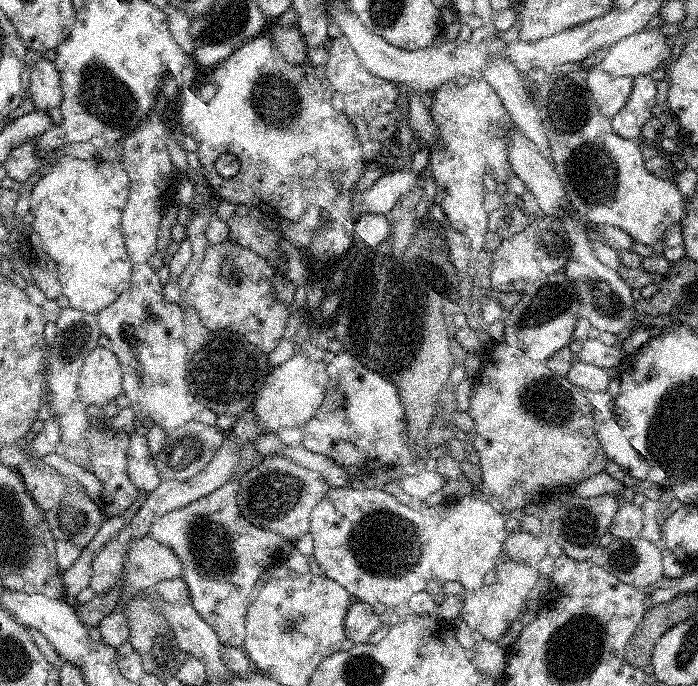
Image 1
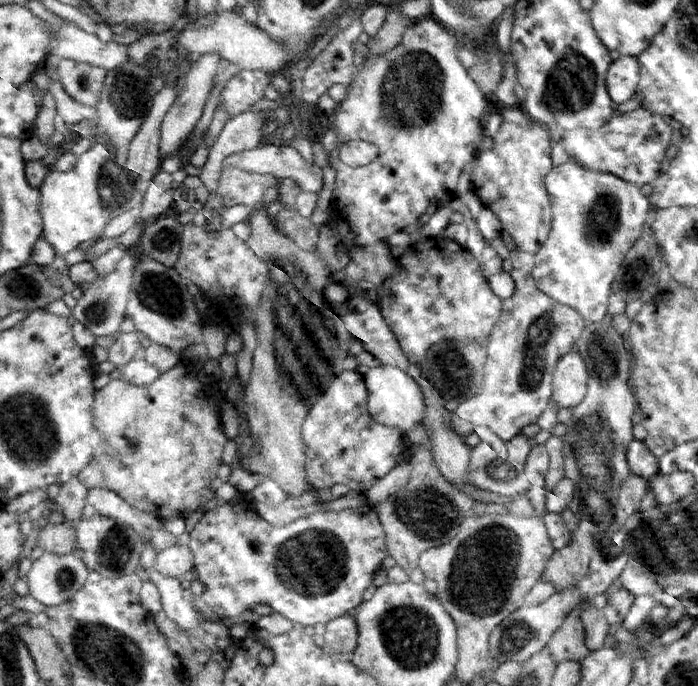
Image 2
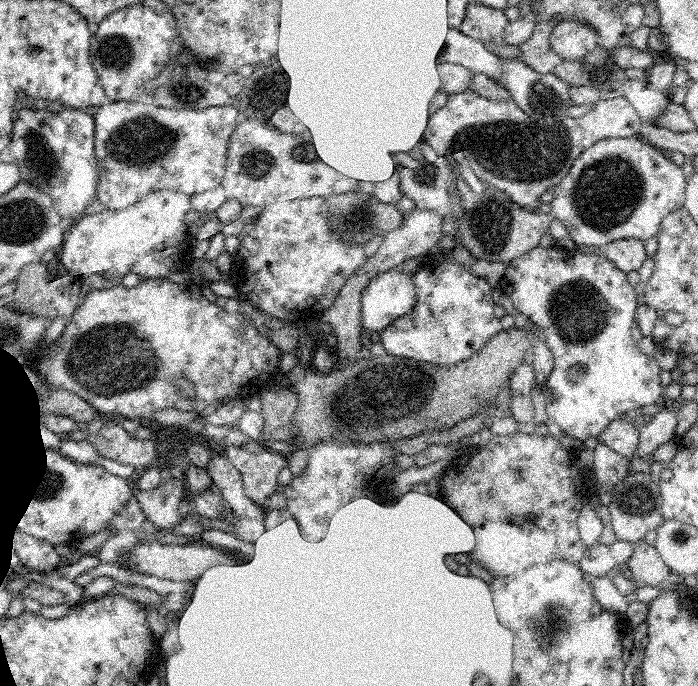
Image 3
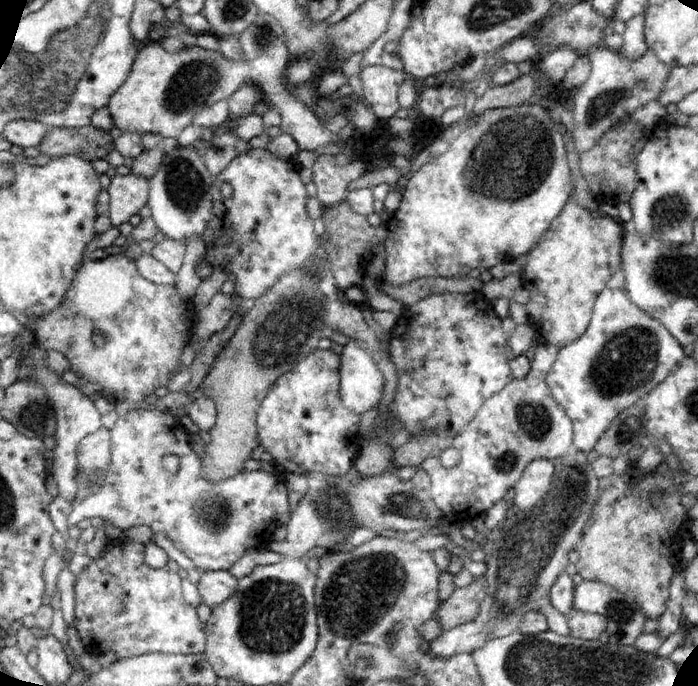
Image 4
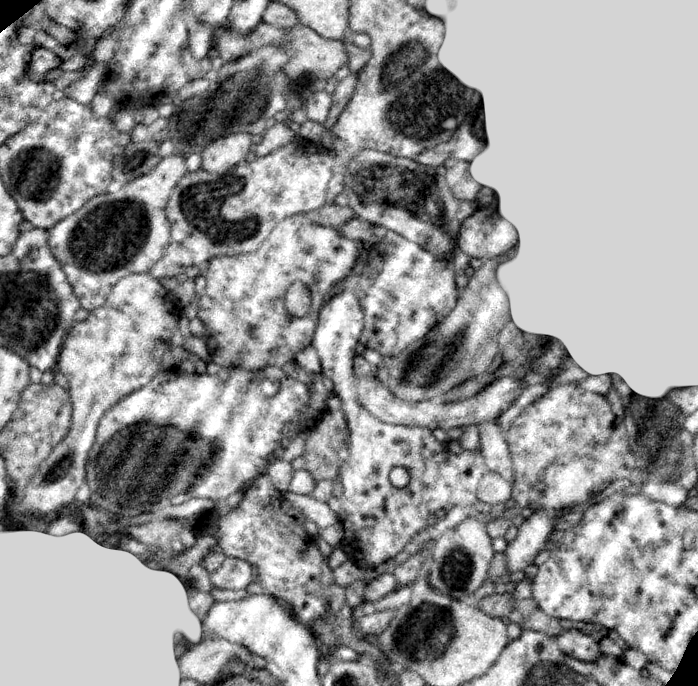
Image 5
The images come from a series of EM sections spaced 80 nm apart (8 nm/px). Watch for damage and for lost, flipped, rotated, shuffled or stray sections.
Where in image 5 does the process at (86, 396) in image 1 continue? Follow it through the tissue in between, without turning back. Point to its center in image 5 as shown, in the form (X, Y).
(221, 153)

